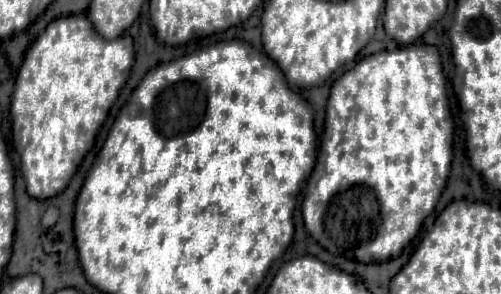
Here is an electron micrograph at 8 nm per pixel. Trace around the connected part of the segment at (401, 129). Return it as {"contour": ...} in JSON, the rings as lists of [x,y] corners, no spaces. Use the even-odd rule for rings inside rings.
{"contour":[[[426,44],[400,46],[394,52],[376,52],[376,54],[358,61],[350,72],[346,72],[344,76],[340,76],[334,82],[334,86],[330,90],[330,98],[328,98],[328,106],[326,106],[324,138],[322,138],[316,164],[304,192],[302,216],[308,234],[320,246],[324,246],[330,254],[340,254],[344,258],[358,260],[358,262],[380,262],[380,260],[398,256],[400,250],[418,234],[420,224],[434,210],[434,206],[446,186],[446,178],[450,174],[450,162],[452,162],[450,134],[452,134],[452,122],[448,120],[448,98],[446,98],[446,90],[444,90],[442,64],[440,64],[436,46],[426,46]]]}

